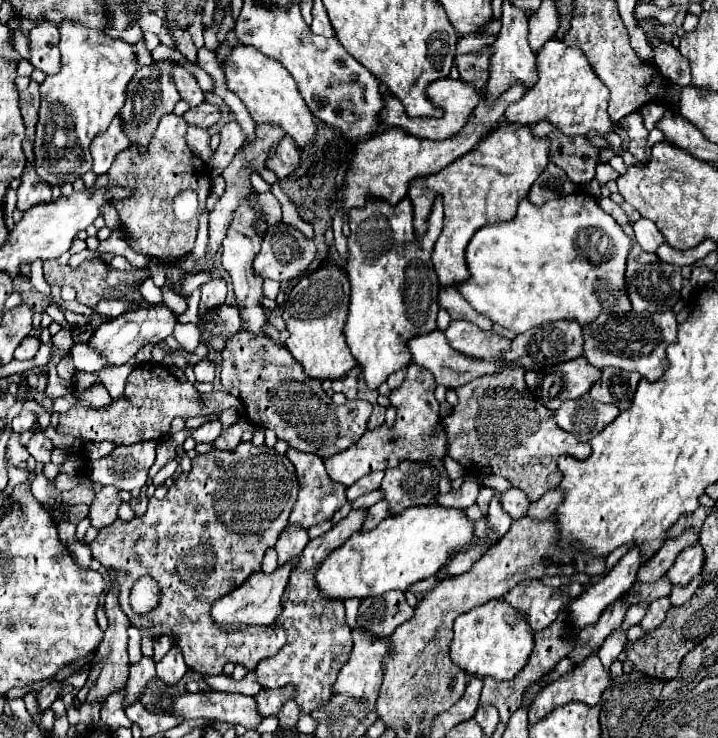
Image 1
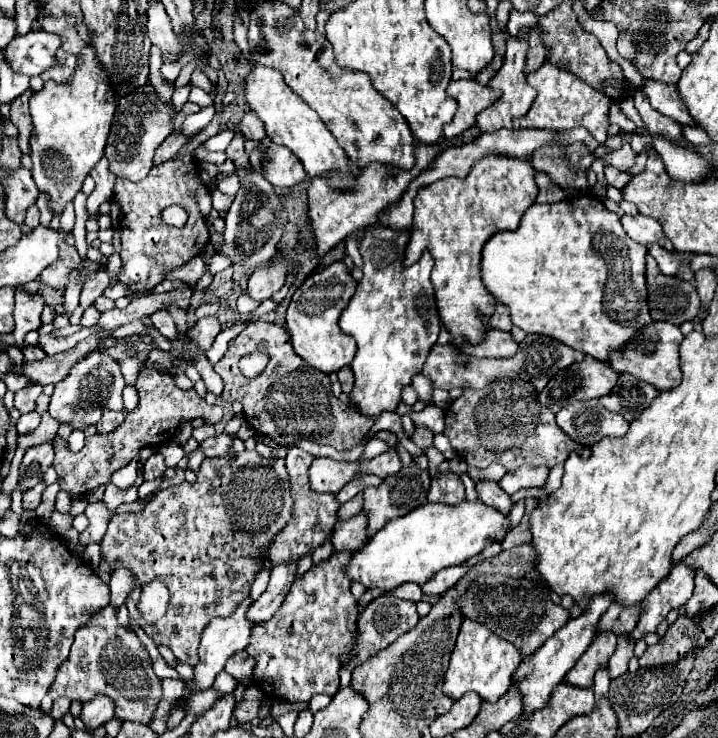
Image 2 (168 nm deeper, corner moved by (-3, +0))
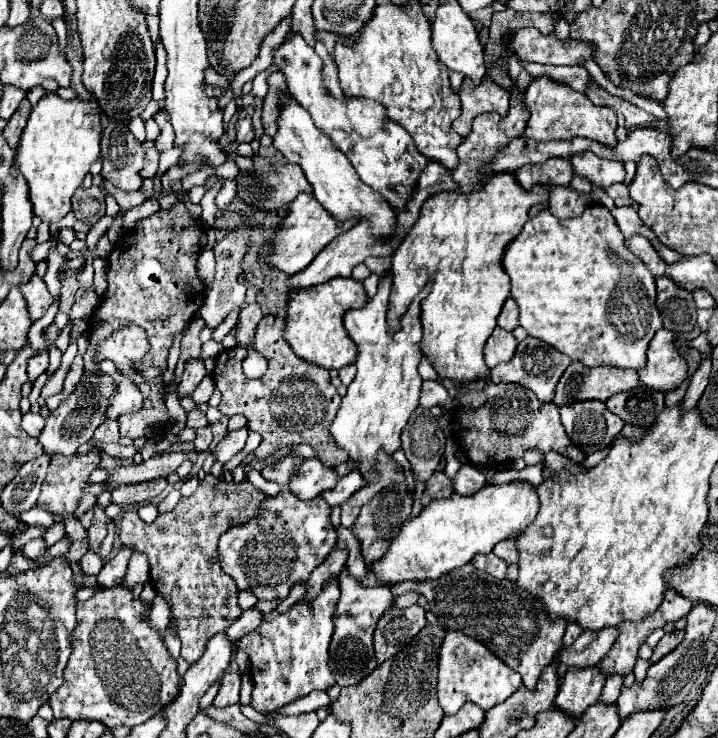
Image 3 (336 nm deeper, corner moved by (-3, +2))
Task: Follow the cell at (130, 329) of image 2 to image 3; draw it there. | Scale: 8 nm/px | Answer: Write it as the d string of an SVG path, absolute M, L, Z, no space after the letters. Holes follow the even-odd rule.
M189 359L189 361L185 363L185 371L183 371L183 379L181 379L179 389L177 389L177 391L179 391L177 397L179 397L179 399L189 397L189 395L195 391L195 387L203 381L205 375L207 375L207 373L205 373L203 361L201 361L201 359Z

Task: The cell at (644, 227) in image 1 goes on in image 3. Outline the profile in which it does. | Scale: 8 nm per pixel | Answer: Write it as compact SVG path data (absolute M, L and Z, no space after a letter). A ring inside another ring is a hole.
M615 207L615 209L611 209L611 215L613 215L617 227L621 229L621 233L623 233L625 237L643 235L643 237L647 237L649 241L657 239L655 235L649 233L649 229L643 225L643 221L639 219L639 215L637 215L637 211L635 211L633 207Z

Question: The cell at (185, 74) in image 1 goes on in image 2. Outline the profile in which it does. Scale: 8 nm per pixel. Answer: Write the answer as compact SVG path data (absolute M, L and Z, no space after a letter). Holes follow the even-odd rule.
M149 3L147 17L149 17L147 29L149 29L151 43L161 49L165 63L175 63L181 43L175 37L175 31L171 27L171 21L167 19L167 13L163 11L163 5L161 3Z

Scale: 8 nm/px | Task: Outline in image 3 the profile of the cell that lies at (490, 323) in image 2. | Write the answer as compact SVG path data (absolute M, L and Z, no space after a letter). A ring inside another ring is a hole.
M509 297L509 299L505 301L503 311L501 311L497 323L499 323L499 327L505 329L505 331L513 331L515 327L519 327L519 307L517 307L517 303L515 303L513 297Z

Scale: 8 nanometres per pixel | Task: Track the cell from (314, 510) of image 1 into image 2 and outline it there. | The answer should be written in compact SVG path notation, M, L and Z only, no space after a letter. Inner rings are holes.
M291 447L287 451L285 457L285 465L287 465L287 473L291 475L291 493L295 499L295 507L293 507L293 515L291 515L291 523L287 523L287 527L275 537L275 543L271 543L269 551L267 551L267 559L271 563L271 567L275 563L283 563L287 559L295 559L305 555L307 551L315 549L317 545L321 545L327 535L333 531L335 523L337 523L337 511L339 511L339 501L335 499L333 493L313 493L311 485L309 485L309 467L313 463L313 455L305 453L301 447Z

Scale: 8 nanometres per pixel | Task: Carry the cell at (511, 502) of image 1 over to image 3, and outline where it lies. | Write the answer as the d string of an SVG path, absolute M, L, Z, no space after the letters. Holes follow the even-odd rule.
M467 463L467 465L461 465L457 475L451 479L451 483L453 483L455 493L471 495L471 493L477 493L485 485L485 475L479 471L479 467Z

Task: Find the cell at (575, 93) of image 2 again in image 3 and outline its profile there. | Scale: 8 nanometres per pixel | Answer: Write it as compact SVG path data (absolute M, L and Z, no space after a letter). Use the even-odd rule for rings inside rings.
M547 77L535 79L525 91L523 105L531 113L531 117L527 121L527 129L523 133L525 139L569 141L573 137L585 137L585 139L597 141L605 147L613 147L617 143L617 137L615 137L615 129L617 129L615 111L593 105L583 93L573 91L571 87L567 87L563 83L555 83Z

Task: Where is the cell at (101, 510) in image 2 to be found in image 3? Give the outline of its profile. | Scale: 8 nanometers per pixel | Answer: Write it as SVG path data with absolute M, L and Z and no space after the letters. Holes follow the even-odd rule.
M73 541L63 557L65 557L65 561L67 561L69 565L73 565L73 563L77 563L85 553L87 553L87 543L85 543L85 541Z

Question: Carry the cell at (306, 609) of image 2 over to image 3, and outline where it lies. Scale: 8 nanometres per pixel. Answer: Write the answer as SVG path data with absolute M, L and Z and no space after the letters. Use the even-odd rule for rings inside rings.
M329 581L311 603L291 605L285 615L269 613L255 633L239 641L239 649L249 655L253 695L251 707L259 713L273 713L315 689L329 689L335 679L329 669L329 643L333 635L333 613L339 601L339 583Z

